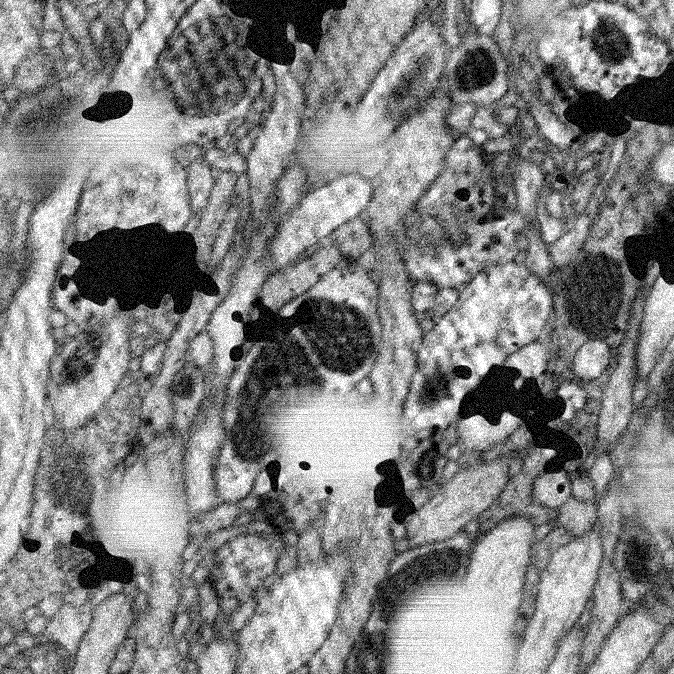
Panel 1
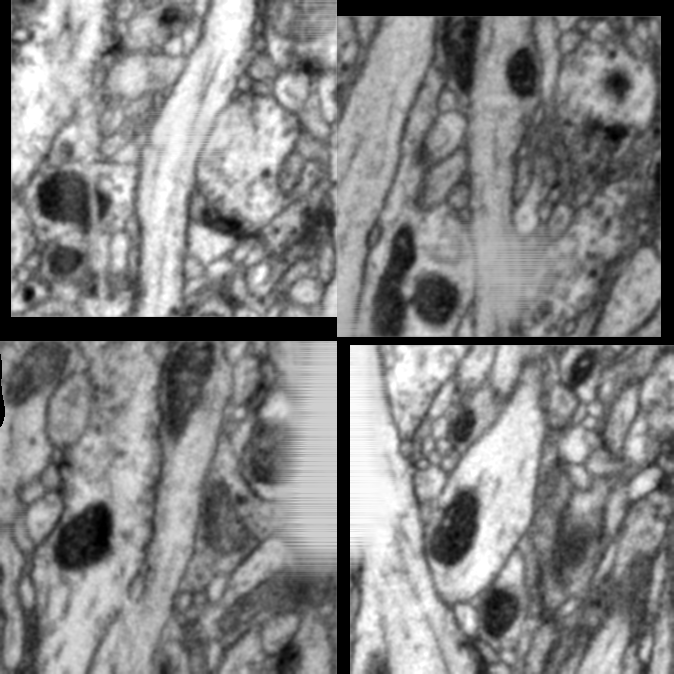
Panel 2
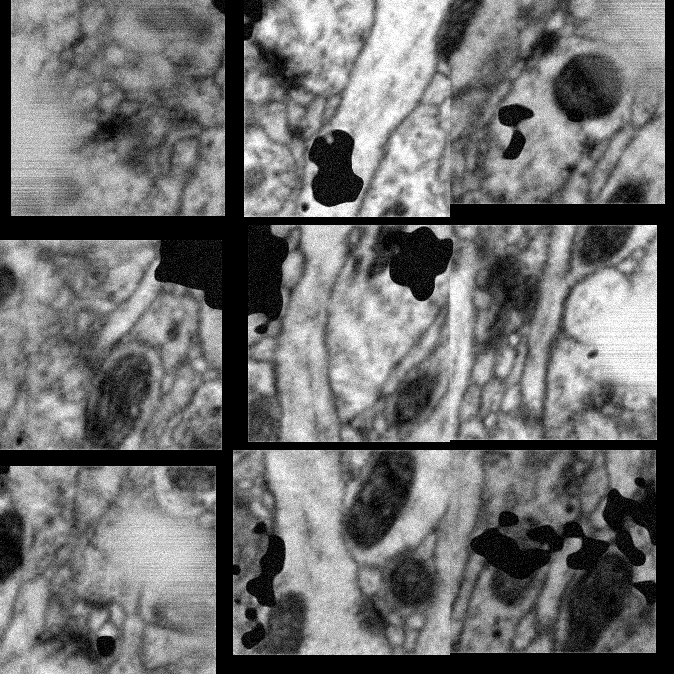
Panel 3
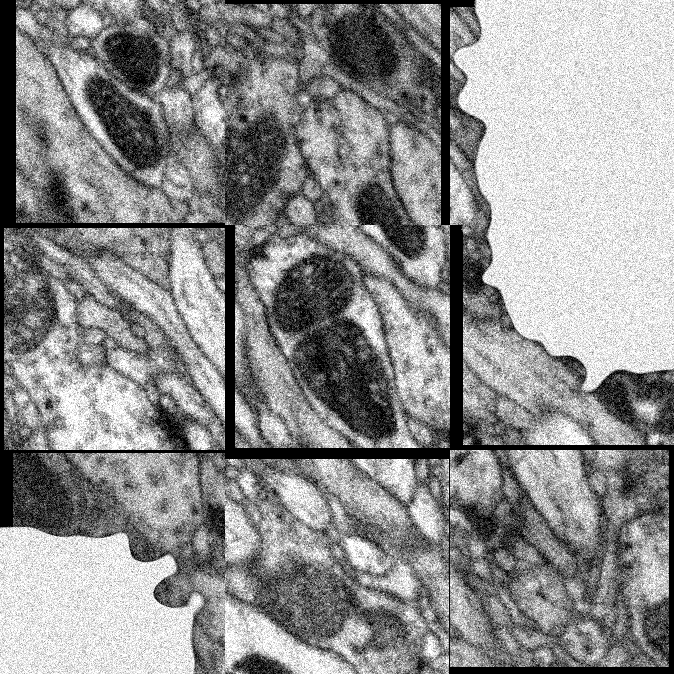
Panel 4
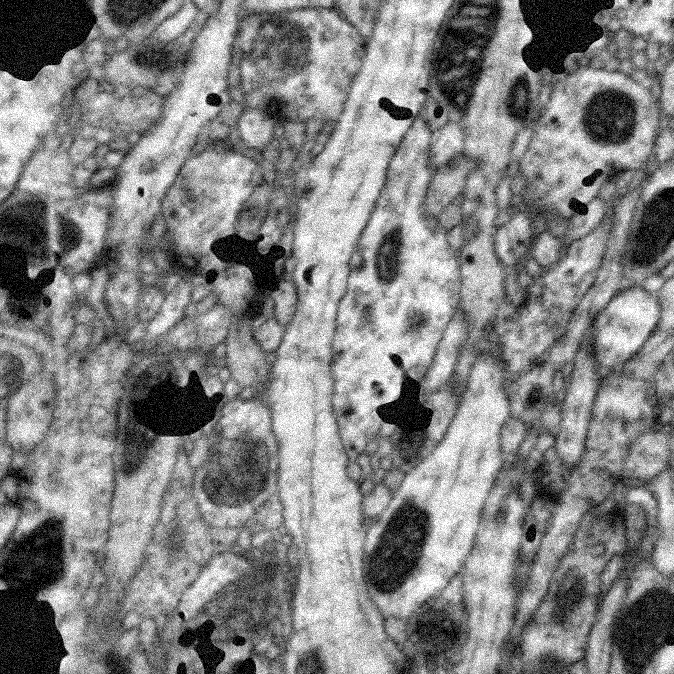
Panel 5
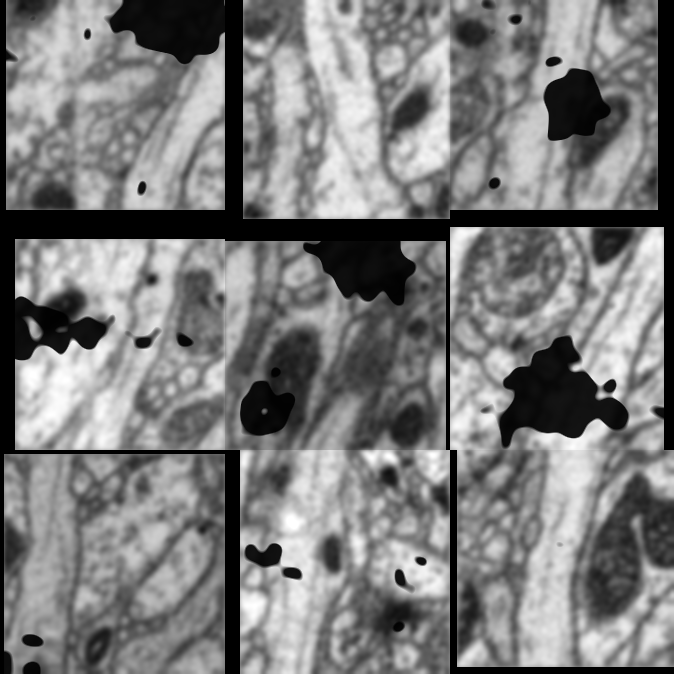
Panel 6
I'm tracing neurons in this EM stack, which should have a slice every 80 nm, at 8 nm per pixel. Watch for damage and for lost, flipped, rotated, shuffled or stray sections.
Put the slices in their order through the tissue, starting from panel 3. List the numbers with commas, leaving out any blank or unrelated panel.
3, 5, 2, 6, 1, 4

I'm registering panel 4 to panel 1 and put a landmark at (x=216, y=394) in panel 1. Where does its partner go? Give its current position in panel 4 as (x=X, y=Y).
(x=317, y=425)

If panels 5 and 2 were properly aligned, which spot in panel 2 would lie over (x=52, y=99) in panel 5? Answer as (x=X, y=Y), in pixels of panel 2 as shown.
(x=82, y=66)

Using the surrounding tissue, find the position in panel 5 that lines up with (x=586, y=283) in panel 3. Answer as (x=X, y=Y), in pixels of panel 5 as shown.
(x=625, y=302)

